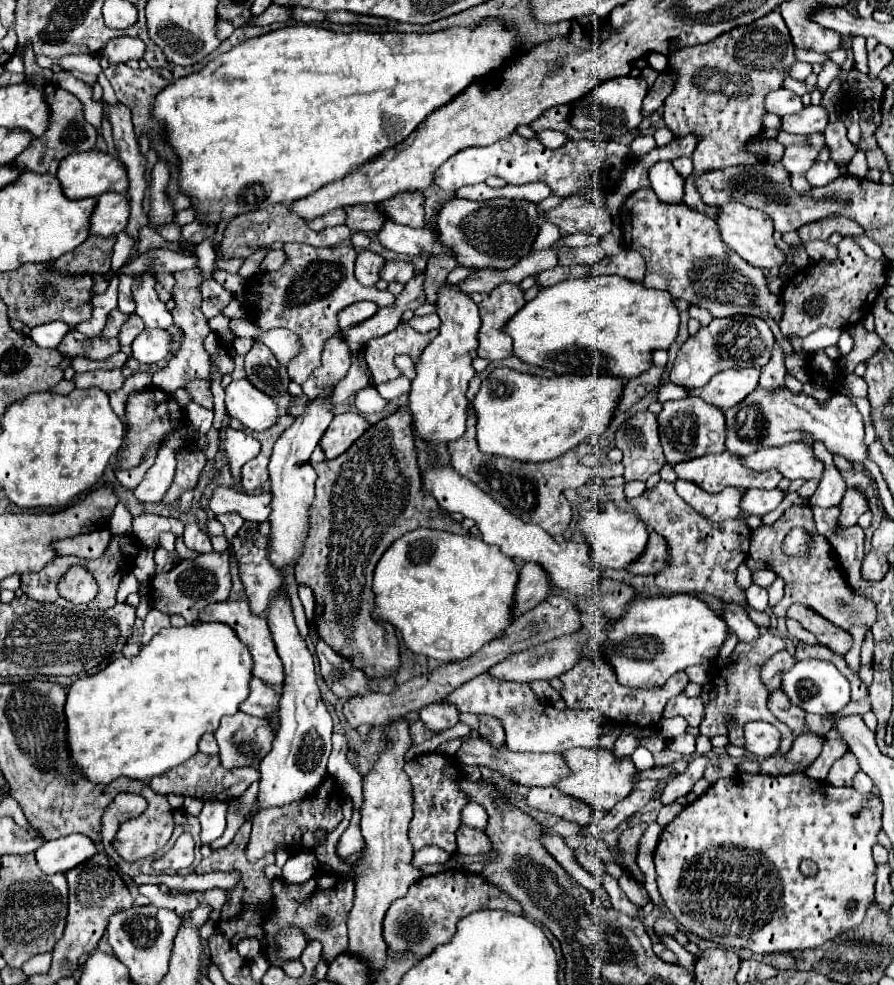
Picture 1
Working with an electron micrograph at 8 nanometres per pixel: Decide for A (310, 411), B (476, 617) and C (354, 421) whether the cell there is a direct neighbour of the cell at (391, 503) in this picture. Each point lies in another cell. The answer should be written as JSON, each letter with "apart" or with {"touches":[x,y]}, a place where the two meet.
{"A":{"touches":[308,513]},"B":{"touches":[379,560]},"C":{"touches":[349,446]}}

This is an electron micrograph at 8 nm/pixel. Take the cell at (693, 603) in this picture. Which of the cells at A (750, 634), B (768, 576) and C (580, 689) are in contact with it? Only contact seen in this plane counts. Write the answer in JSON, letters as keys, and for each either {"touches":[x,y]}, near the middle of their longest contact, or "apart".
{"A":{"touches":[725,621]},"B":"apart","C":{"touches":[631,686]}}

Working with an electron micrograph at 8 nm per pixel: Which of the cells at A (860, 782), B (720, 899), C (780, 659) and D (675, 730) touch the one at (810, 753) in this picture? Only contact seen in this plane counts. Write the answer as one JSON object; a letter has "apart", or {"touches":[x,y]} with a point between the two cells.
{"A":"apart","B":{"touches":[781,775]},"C":"apart","D":"apart"}

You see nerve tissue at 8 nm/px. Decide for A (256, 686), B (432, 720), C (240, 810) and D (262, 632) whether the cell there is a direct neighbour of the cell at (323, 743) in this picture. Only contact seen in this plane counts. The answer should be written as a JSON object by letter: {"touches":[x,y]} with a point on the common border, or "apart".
{"A":{"touches":[278,704]},"B":"apart","C":{"touches":[257,796]},"D":{"touches":[276,649]}}

